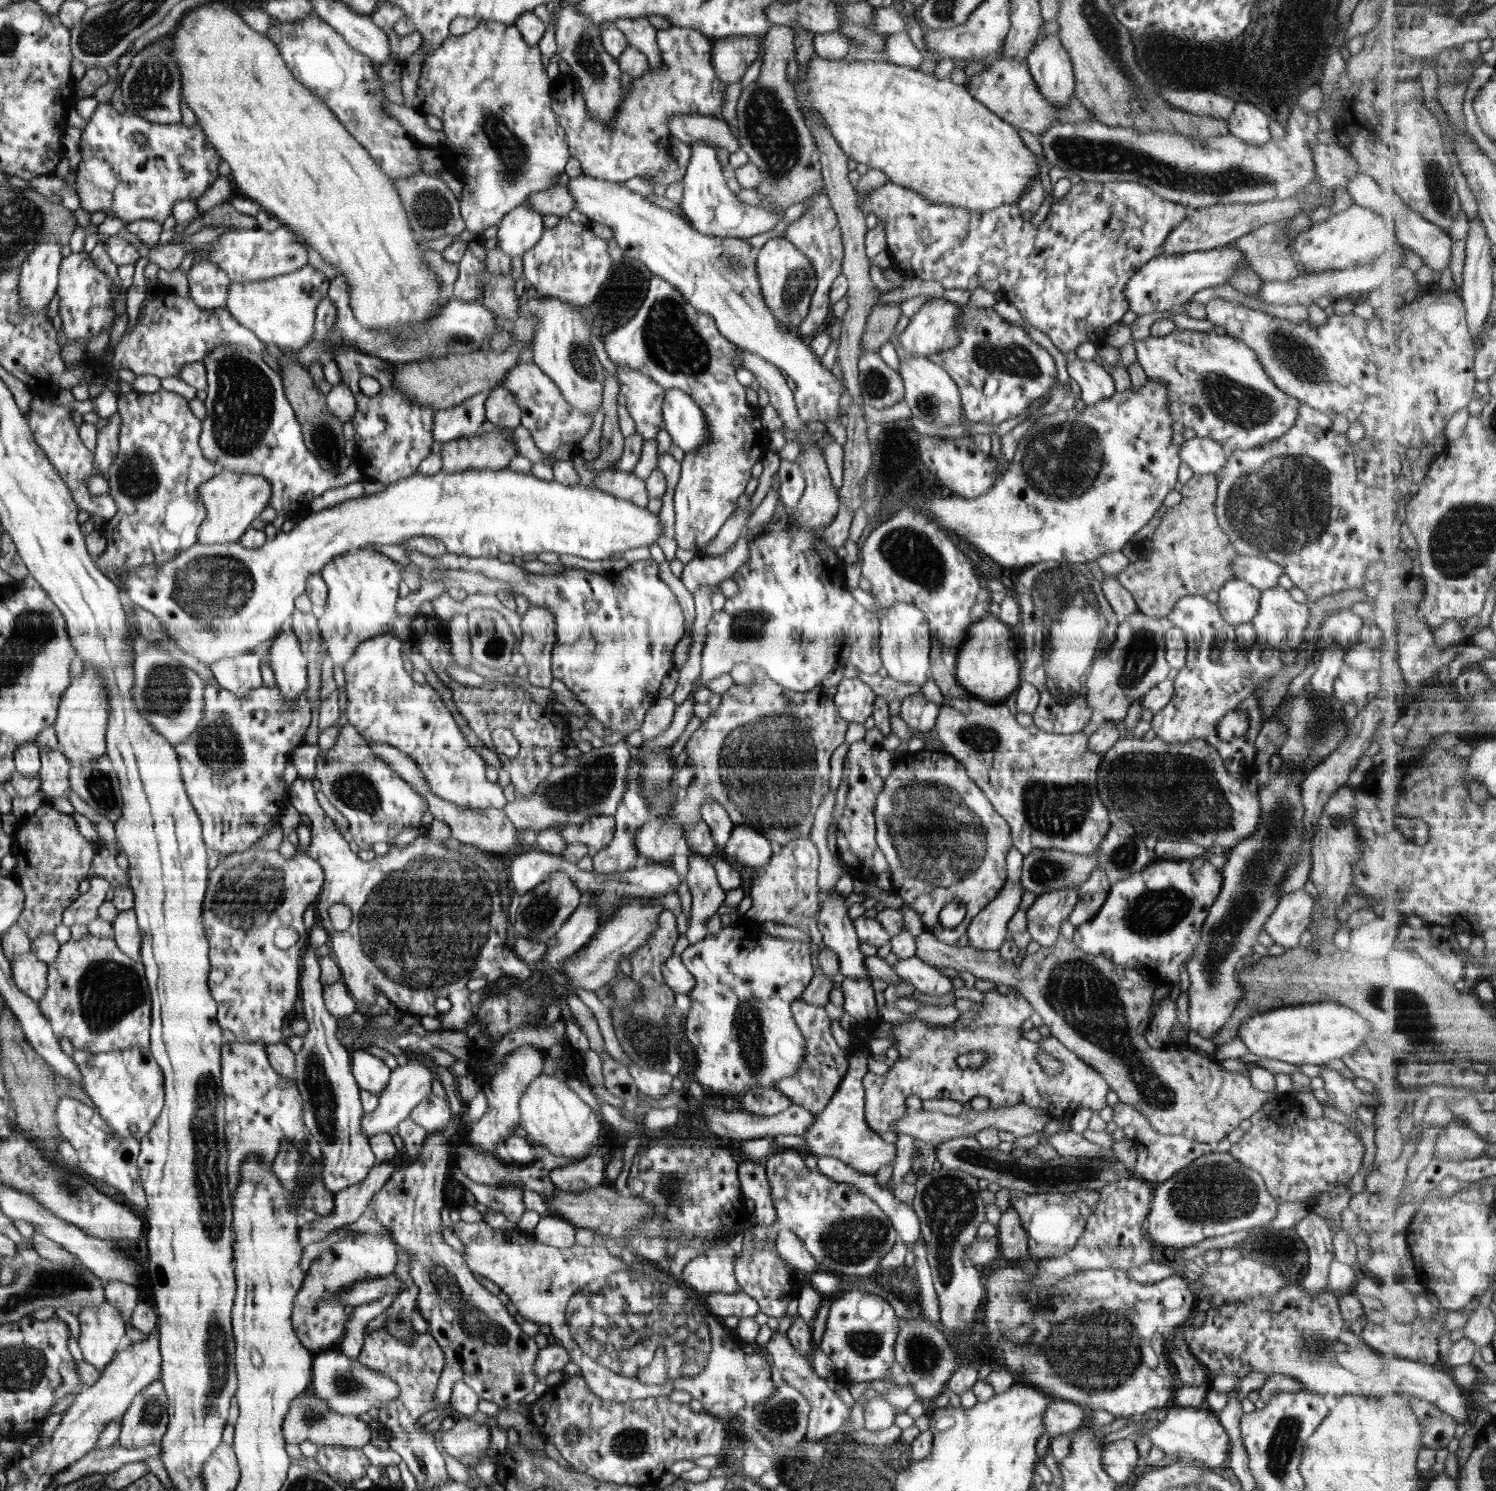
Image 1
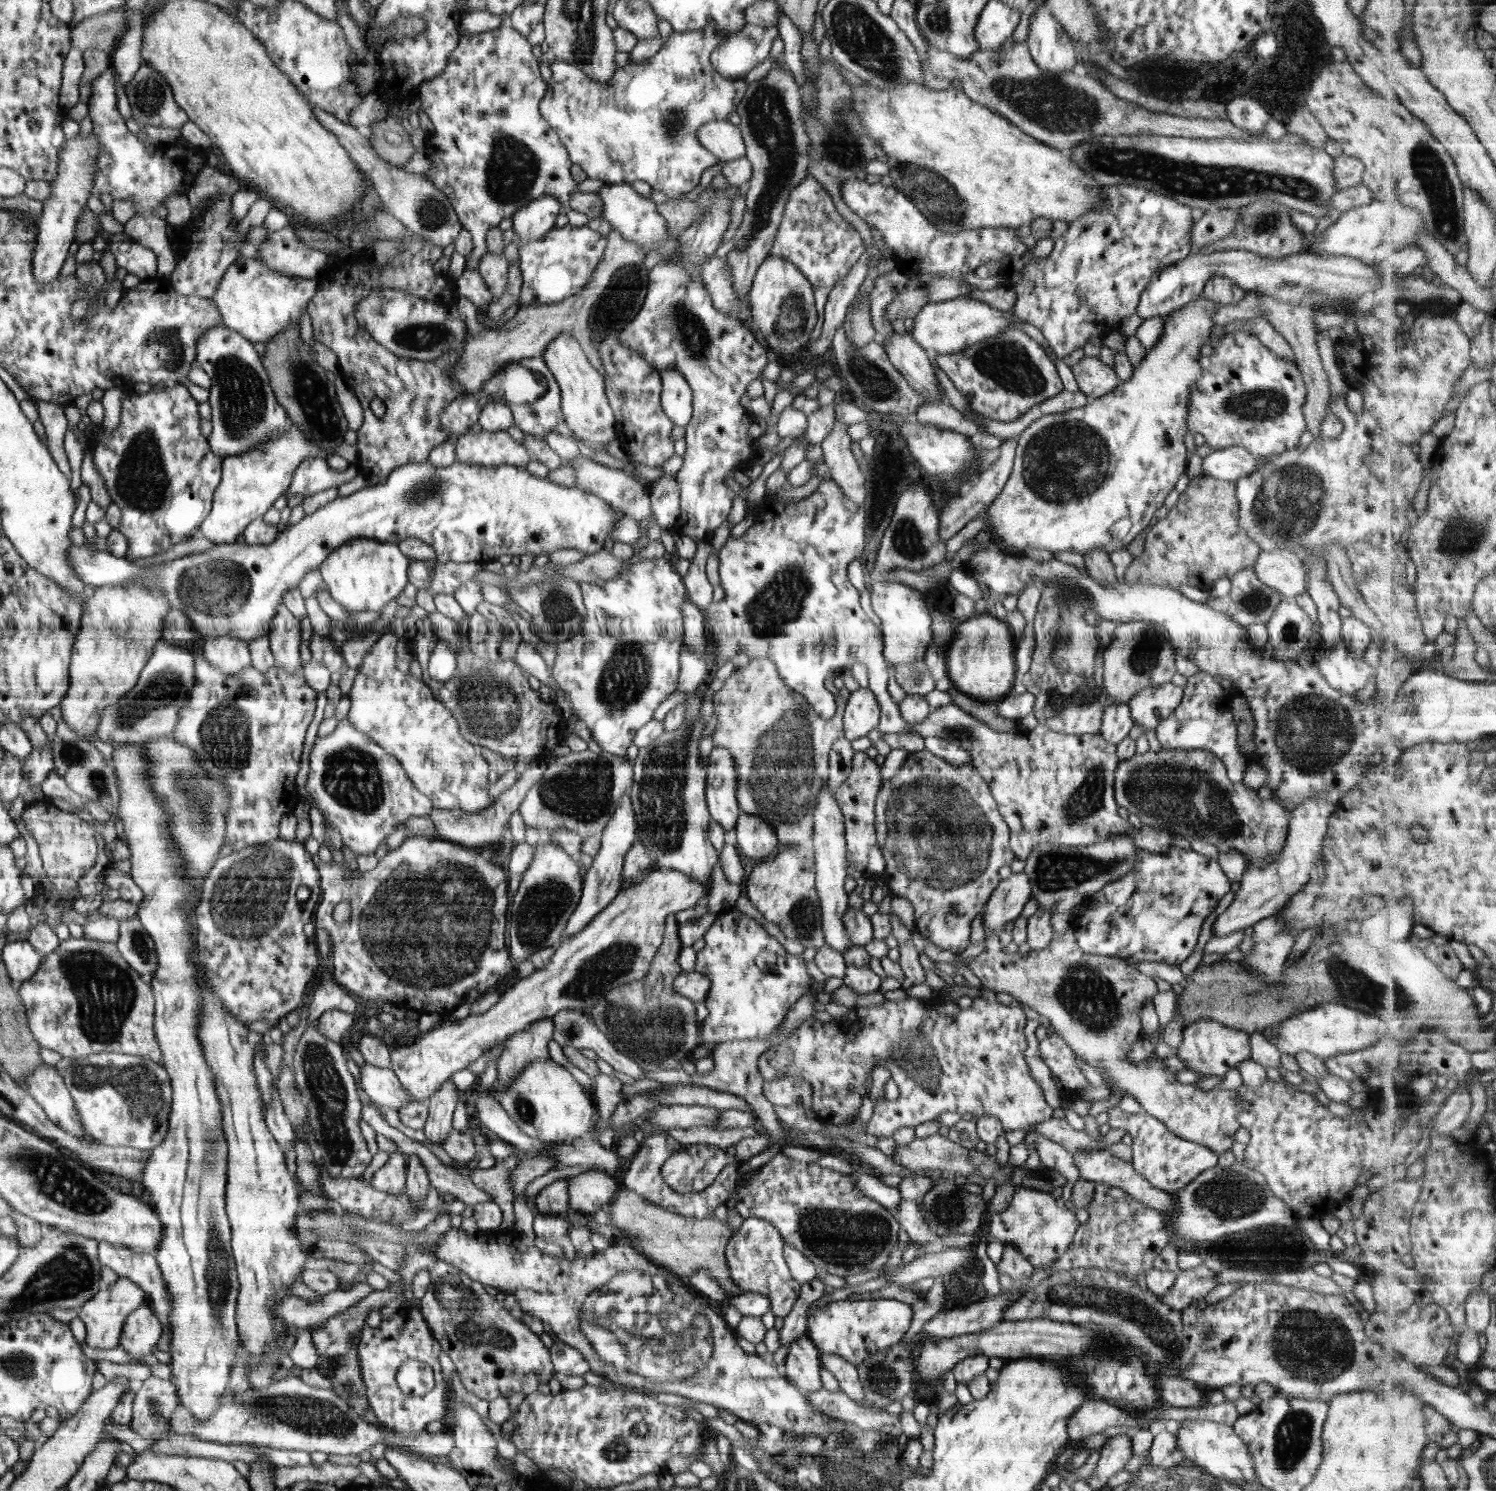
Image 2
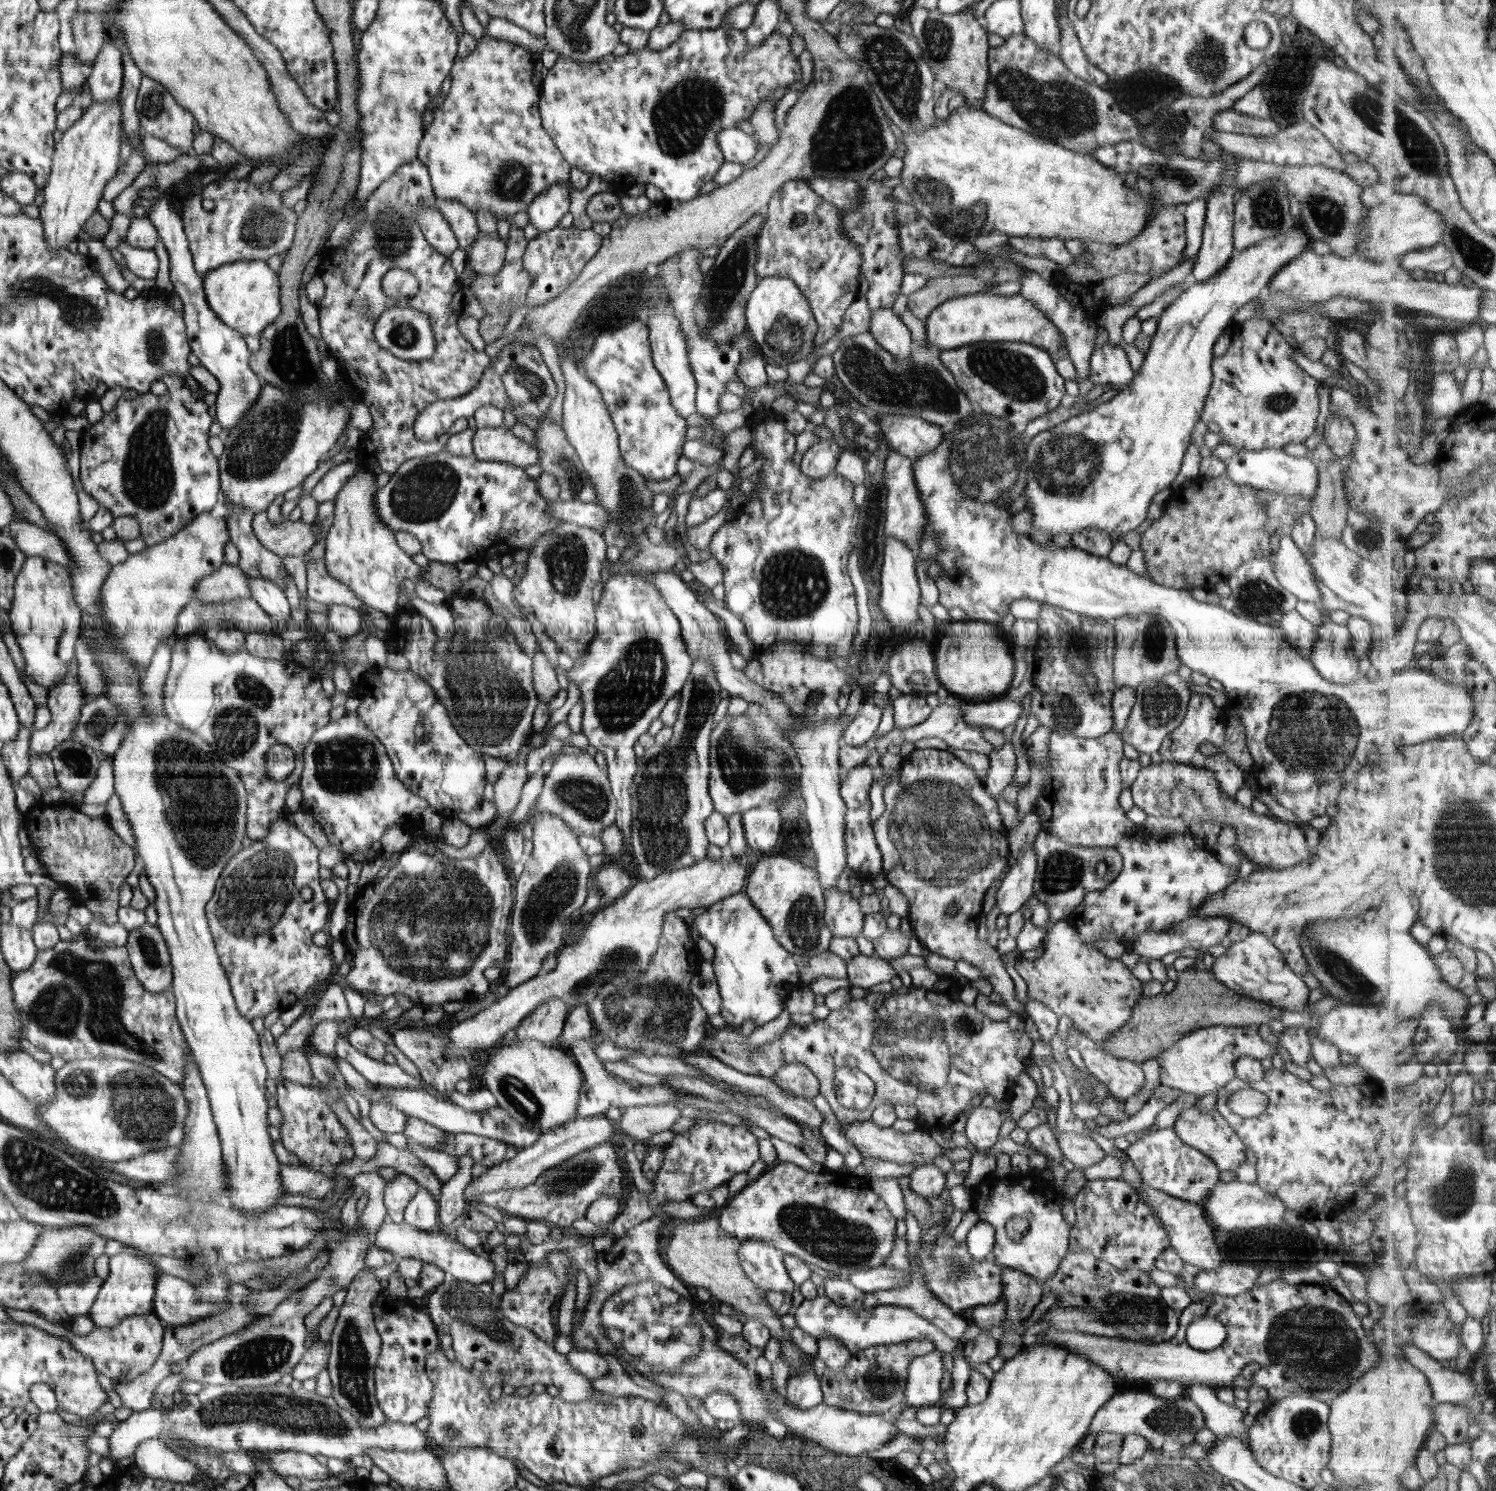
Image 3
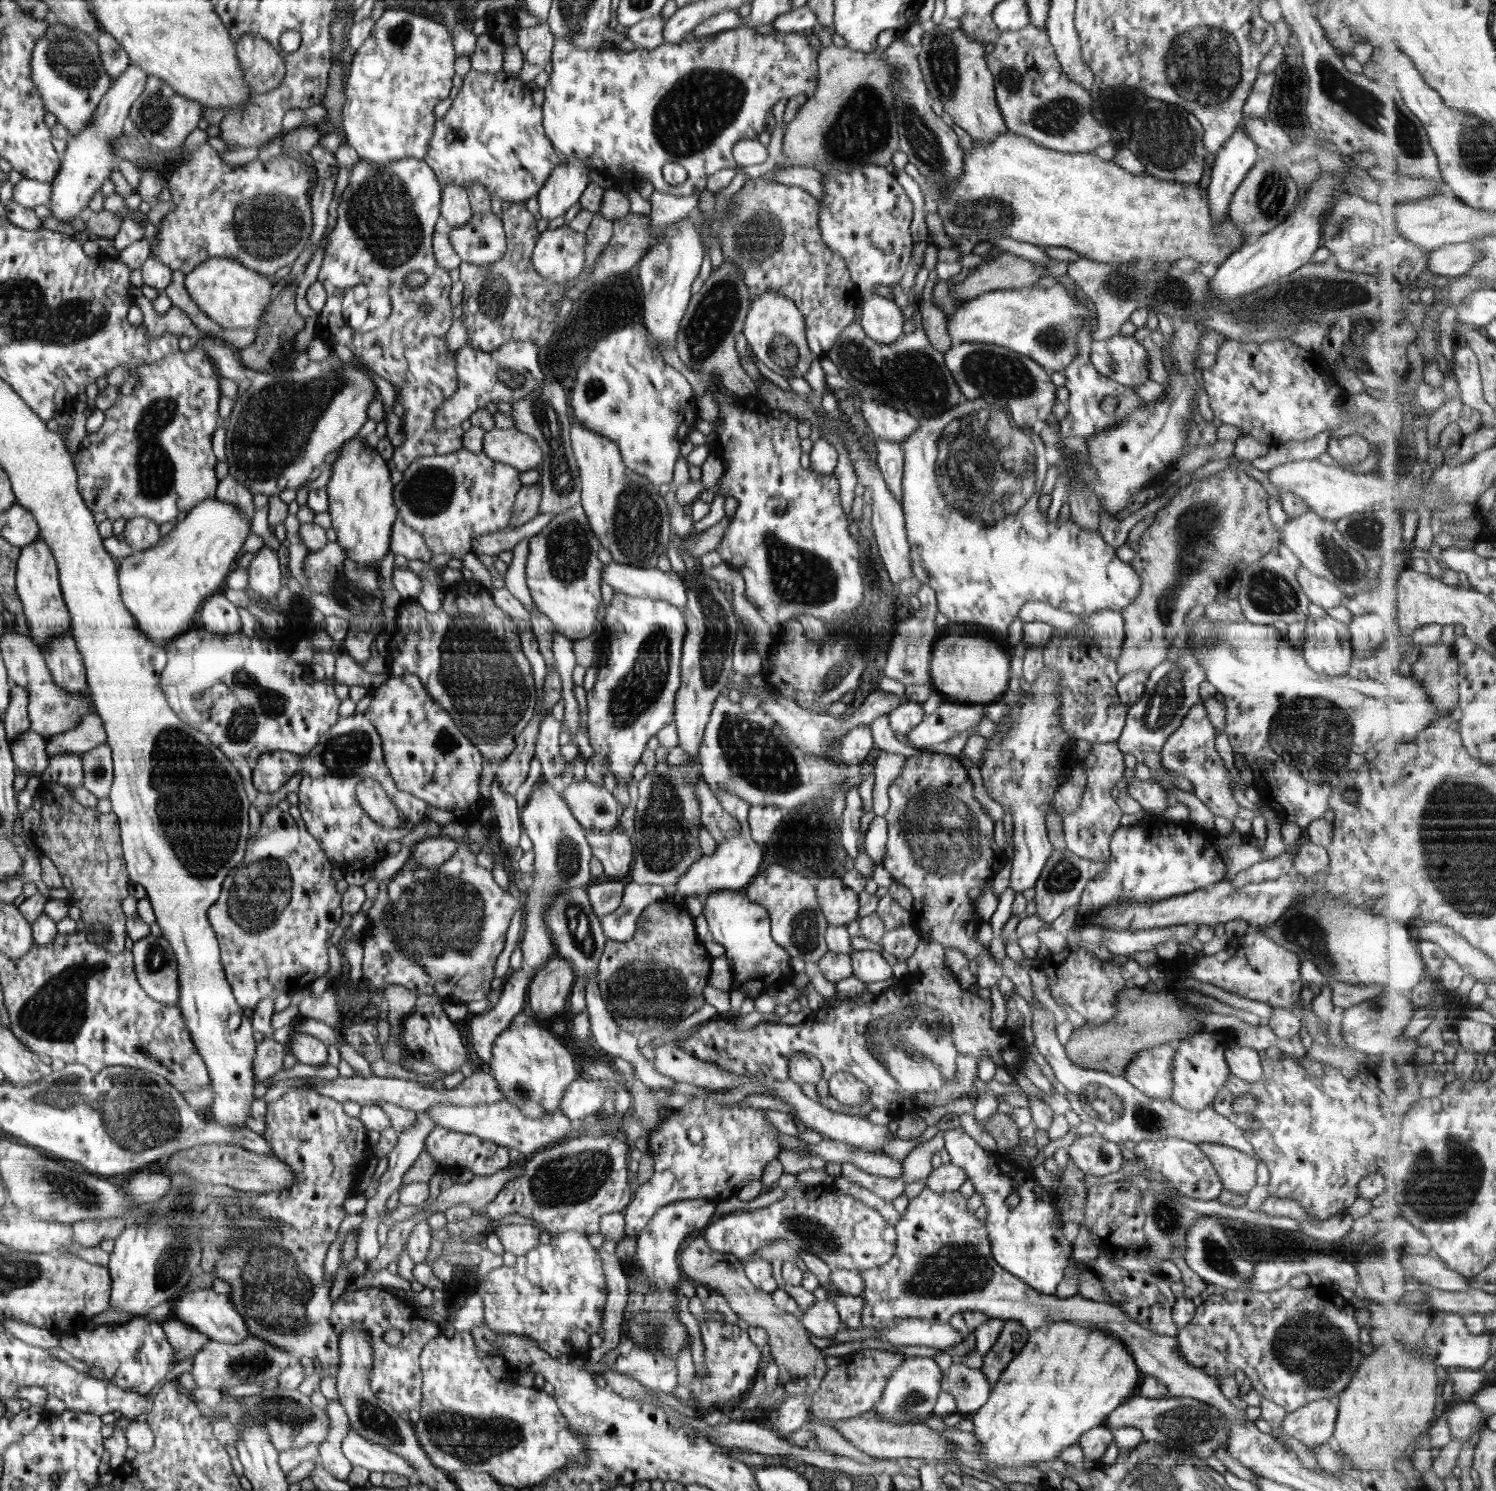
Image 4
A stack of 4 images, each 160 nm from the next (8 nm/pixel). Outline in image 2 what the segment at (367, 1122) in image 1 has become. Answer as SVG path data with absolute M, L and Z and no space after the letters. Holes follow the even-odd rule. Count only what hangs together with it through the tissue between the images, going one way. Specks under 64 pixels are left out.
M649 869L628 889L622 889L614 901L588 926L570 937L562 938L561 945L555 949L550 962L546 963L544 968L537 969L520 979L510 989L503 990L498 1002L484 1014L469 1014L464 1019L444 1021L420 1036L412 1046L392 1049L392 1070L401 1081L402 1088L414 1102L426 1102L455 1072L466 1069L468 1064L480 1058L485 1052L504 1043L516 1032L529 1028L537 1020L551 1018L557 1012L566 1009L588 1011L604 1000L604 995L617 986L642 980L658 947L662 944L666 917L694 908L709 894L711 888L711 884L698 882L679 870Z

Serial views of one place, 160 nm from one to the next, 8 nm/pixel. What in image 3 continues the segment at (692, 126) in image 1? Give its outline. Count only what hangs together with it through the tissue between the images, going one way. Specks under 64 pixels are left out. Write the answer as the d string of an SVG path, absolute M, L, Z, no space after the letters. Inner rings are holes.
M738 127L721 130L717 134L717 143L726 162L737 162L741 165L752 160L758 150L753 137Z

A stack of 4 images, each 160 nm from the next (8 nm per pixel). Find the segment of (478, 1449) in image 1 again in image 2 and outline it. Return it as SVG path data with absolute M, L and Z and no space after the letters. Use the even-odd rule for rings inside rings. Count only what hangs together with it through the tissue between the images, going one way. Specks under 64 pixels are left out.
M297 1375L275 1382L262 1391L248 1389L236 1394L228 1390L222 1395L221 1406L207 1420L197 1420L185 1406L179 1404L170 1417L169 1432L218 1444L242 1443L256 1447L288 1448L342 1456L359 1455L370 1450L376 1442L386 1441L426 1456L436 1457L447 1456L455 1445L452 1432L446 1430L436 1433L425 1431L409 1438L403 1438L385 1425L383 1431L374 1423L365 1422L355 1410L347 1409L347 1402L334 1391L312 1388L304 1384Z

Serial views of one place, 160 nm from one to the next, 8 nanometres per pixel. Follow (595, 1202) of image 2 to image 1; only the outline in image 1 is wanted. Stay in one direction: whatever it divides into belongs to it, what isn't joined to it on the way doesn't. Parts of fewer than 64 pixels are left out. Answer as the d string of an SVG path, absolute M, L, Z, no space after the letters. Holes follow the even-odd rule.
M601 1147L584 1156L581 1161L553 1168L549 1177L560 1190L579 1193L600 1185L606 1185L604 1156L606 1151Z

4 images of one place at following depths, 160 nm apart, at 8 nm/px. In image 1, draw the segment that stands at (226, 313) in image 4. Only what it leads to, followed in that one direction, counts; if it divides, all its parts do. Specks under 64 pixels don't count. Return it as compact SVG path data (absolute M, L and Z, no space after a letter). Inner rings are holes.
M306 265L288 275L266 278L264 281L244 285L231 282L226 309L238 324L252 329L254 336L264 344L274 344L282 350L297 351L313 340L318 304L328 295L331 282L324 272L312 265Z

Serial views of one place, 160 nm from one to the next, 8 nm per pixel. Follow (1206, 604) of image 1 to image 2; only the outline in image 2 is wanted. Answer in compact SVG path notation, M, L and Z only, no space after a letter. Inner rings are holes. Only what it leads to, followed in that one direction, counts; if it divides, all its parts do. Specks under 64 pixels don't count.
M1200 669L1187 678L1183 686L1183 697L1180 704L1169 717L1163 718L1155 728L1157 739L1164 749L1202 749L1220 758L1227 771L1227 776L1234 783L1240 783L1252 758L1240 752L1237 739L1237 724L1231 711L1231 701L1235 691L1226 692L1220 683L1206 671Z

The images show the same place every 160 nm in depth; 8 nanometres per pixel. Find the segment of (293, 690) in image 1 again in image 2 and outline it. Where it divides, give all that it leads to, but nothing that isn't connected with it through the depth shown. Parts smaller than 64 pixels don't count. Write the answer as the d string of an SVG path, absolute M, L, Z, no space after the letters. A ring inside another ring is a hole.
M285 607L279 608L278 615L271 620L269 642L275 658L275 666L286 672L302 669L300 661L300 621Z

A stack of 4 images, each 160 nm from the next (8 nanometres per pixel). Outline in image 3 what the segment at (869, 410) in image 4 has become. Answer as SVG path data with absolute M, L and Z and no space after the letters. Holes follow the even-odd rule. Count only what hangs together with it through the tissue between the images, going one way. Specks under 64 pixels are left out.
M884 414L876 418L883 434L882 441L911 459L938 448L945 435L940 426L922 417Z

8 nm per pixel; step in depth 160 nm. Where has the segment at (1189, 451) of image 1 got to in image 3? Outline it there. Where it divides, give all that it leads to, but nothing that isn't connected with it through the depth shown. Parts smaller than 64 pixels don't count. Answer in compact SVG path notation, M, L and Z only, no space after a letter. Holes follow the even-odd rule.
M1240 449L1233 457L1225 460L1226 471L1228 478L1236 484L1248 484L1258 490L1262 491L1276 491L1287 492L1290 496L1308 497L1312 502L1316 496L1316 489L1319 485L1318 469L1315 462L1309 457L1294 457L1284 453L1282 449L1262 449L1262 450L1248 450Z

